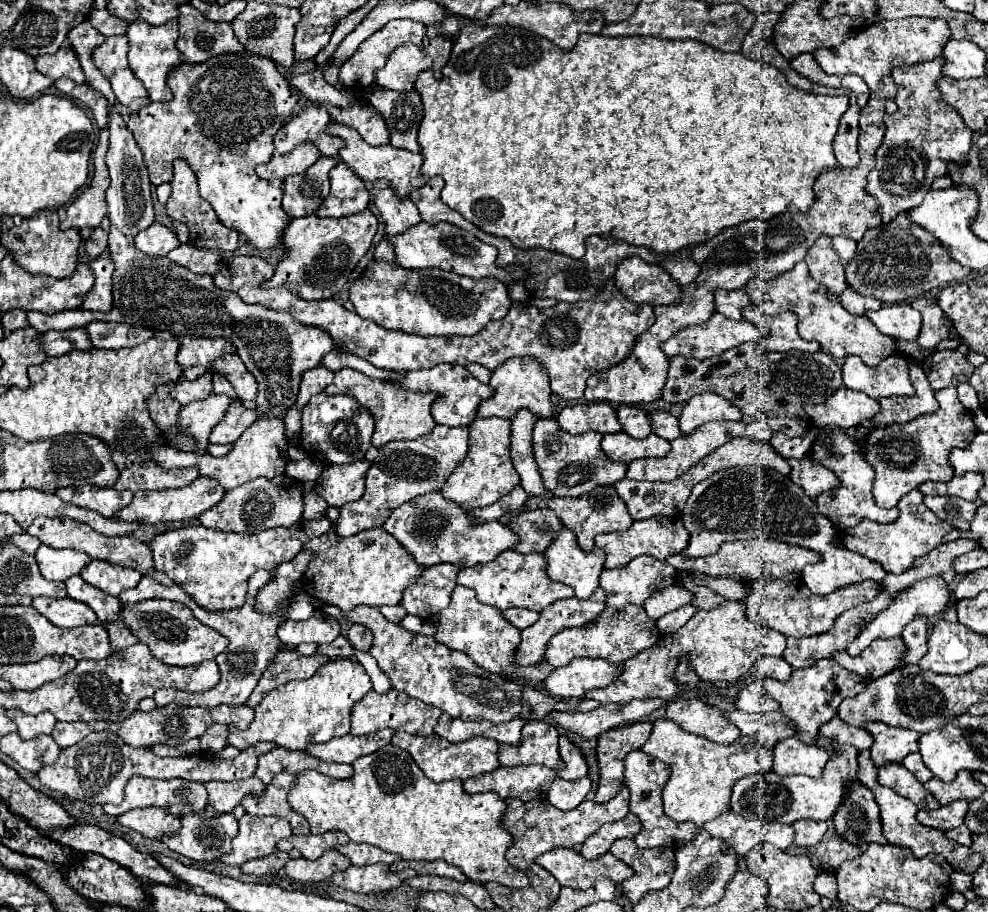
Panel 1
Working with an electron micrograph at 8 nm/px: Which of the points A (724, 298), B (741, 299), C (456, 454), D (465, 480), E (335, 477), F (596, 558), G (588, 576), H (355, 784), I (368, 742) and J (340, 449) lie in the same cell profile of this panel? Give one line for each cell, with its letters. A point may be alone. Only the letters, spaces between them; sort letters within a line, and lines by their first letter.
A B
C
D
E
F G
H
I
J

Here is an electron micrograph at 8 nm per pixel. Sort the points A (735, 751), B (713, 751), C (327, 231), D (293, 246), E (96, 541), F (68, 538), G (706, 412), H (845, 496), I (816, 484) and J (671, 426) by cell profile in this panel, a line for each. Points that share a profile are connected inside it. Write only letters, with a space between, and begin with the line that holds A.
A B
C D
E F
G
H
I
J

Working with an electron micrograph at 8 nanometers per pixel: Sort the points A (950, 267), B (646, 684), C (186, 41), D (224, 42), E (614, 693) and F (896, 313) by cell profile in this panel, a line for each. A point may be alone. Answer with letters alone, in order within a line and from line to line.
A
B E
C D
F

